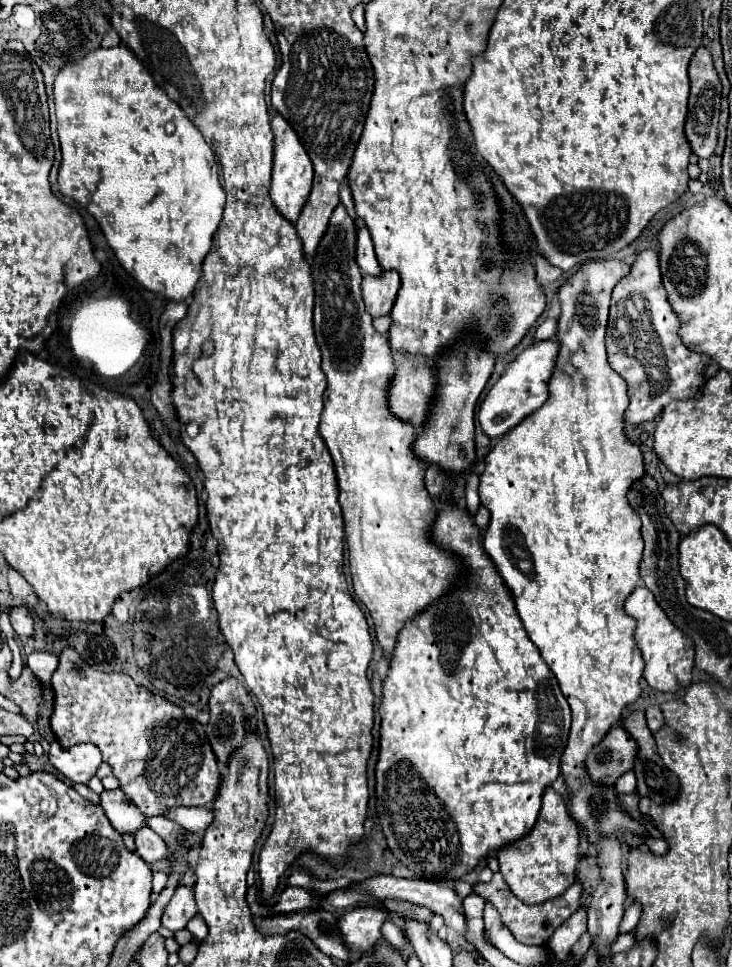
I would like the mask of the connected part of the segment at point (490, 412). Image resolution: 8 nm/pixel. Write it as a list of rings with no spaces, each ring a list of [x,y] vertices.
[[[544,339],[532,343],[528,349],[524,349],[504,371],[504,375],[494,383],[494,387],[488,391],[486,399],[480,405],[478,411],[478,421],[482,425],[482,431],[488,437],[498,437],[514,429],[522,419],[532,415],[540,405],[546,403],[548,399],[548,381],[556,369],[556,359],[558,359],[558,349],[556,339]]]

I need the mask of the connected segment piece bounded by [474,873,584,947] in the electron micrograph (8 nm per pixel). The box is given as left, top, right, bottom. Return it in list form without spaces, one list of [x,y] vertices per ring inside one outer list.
[[[494,873],[490,883],[476,881],[474,893],[496,907],[496,911],[500,913],[502,925],[506,925],[510,929],[510,933],[516,937],[516,941],[520,941],[524,945],[538,945],[538,947],[544,947],[548,943],[548,937],[554,933],[554,929],[560,927],[584,903],[584,887],[582,887],[580,879],[576,879],[560,897],[556,897],[552,901],[544,901],[542,905],[520,903],[520,899],[508,889],[508,883],[504,881],[504,877],[500,873]]]

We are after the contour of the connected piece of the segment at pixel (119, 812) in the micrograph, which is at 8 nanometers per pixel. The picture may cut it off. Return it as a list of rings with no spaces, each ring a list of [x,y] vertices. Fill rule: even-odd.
[[[122,789],[104,791],[100,797],[102,809],[118,833],[136,835],[142,827],[146,827],[146,815],[136,805],[132,805],[132,801],[128,801]]]

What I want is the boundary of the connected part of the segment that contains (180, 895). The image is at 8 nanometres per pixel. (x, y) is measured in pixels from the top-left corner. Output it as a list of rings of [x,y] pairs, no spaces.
[[[180,885],[162,913],[162,927],[170,929],[170,931],[186,929],[186,923],[196,913],[198,913],[198,909],[196,909],[196,899],[194,899],[192,887]]]

